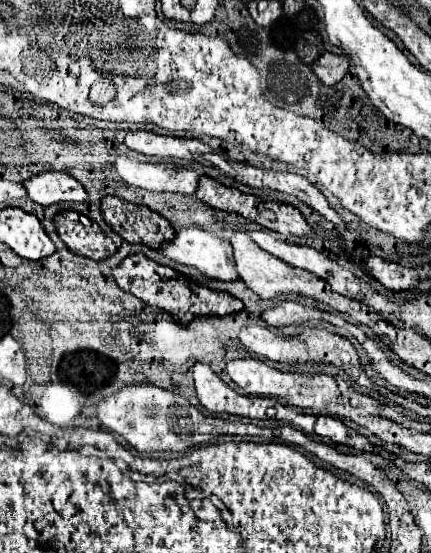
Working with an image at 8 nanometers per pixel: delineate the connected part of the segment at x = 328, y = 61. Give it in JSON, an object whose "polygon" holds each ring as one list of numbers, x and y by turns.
{"polygon":[[324,53,314,65,312,71,314,75,320,79,320,83,324,85,334,85,338,83,346,71,348,71,350,61,346,61,342,55,332,55,332,53]]}

